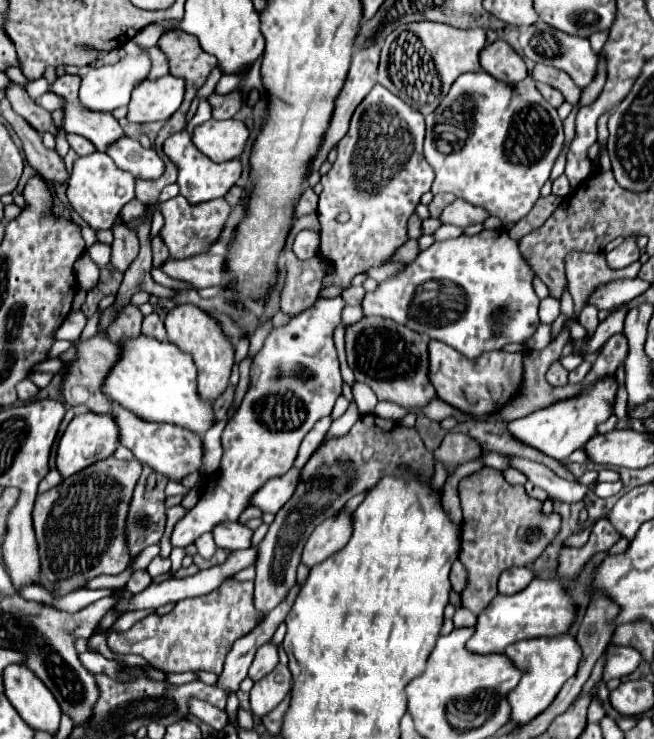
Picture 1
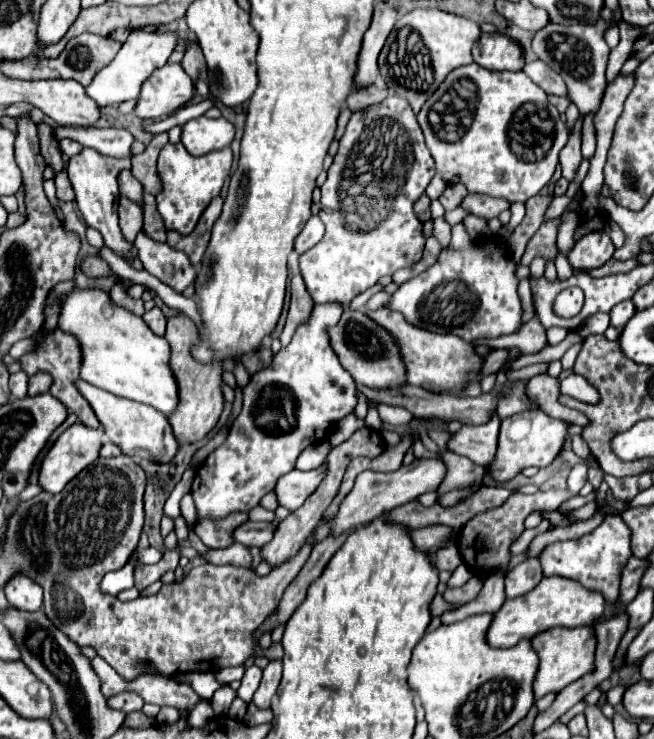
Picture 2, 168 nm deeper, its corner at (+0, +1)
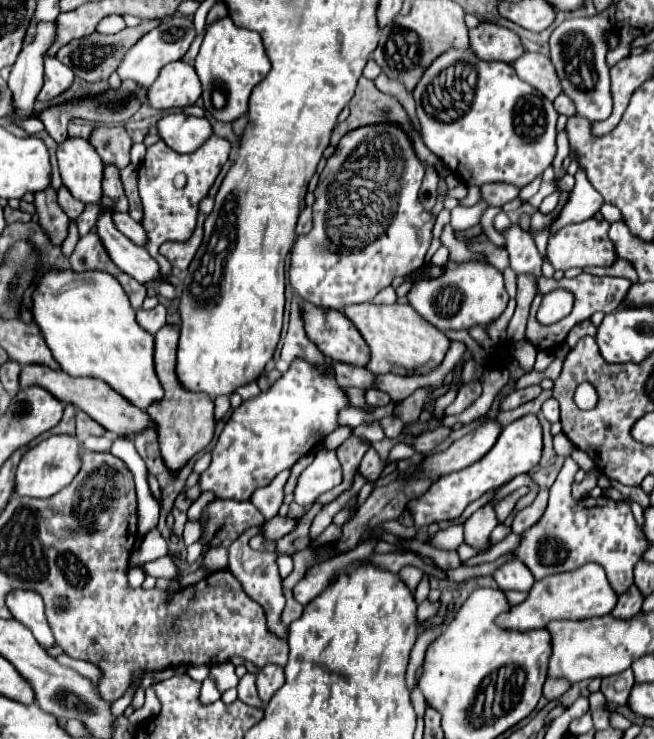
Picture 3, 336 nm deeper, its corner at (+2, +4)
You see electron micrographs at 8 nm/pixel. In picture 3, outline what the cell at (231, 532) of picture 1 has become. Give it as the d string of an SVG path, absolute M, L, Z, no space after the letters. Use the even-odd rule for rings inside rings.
M276 515L276 517L272 517L272 519L268 519L268 521L264 521L264 523L260 525L260 535L262 535L264 539L280 539L280 537L288 535L290 531L294 531L296 525L298 525L296 519Z

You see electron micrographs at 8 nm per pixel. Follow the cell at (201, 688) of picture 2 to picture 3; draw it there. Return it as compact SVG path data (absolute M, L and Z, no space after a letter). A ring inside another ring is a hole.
M220 663L220 665L210 667L210 677L218 685L220 693L224 693L226 689L232 689L232 687L238 685L238 677L234 673L234 665L232 663Z

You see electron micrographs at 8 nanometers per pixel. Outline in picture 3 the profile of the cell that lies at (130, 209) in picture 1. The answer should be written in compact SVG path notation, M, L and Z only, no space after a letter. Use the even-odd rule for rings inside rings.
M122 125L118 127L96 127L90 135L90 143L98 151L104 165L124 169L130 164L132 139Z

